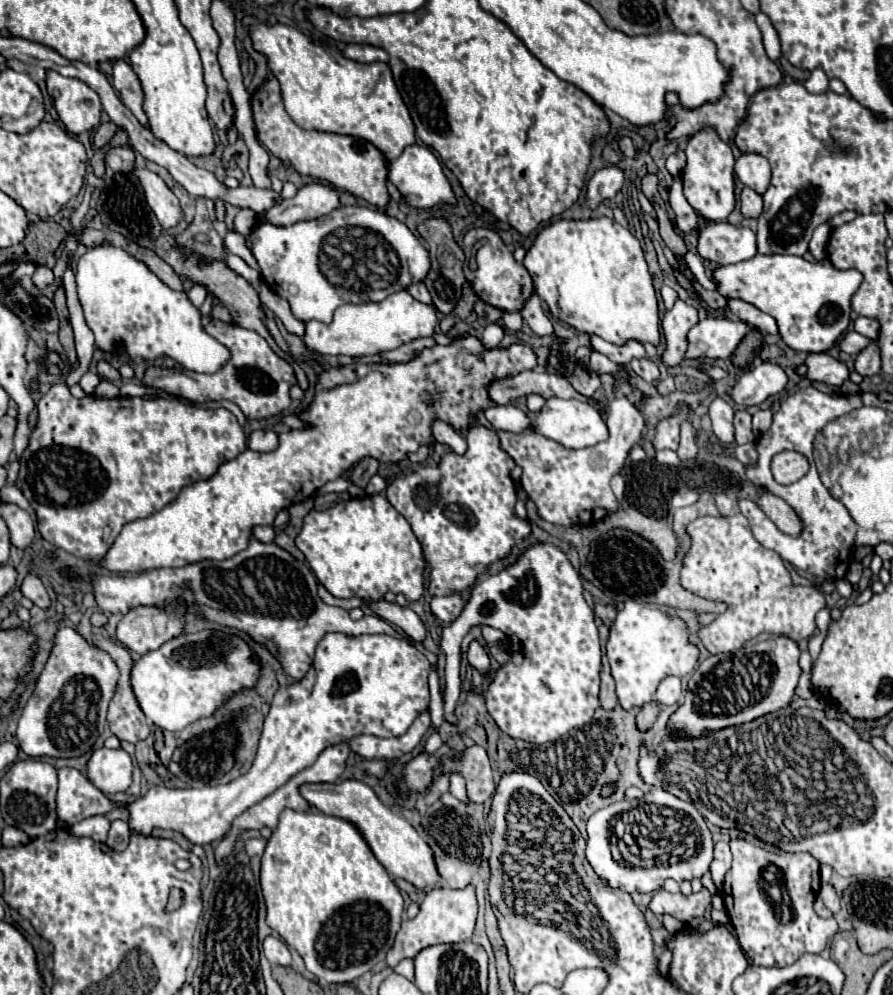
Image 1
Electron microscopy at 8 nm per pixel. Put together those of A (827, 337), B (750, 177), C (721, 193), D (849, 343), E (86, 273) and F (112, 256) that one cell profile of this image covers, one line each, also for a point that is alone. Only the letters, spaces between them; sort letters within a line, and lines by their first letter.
A
B
C
D
E F

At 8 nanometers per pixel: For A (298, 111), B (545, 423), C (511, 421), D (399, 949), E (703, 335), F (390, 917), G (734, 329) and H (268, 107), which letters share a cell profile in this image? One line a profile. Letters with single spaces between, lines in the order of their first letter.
A
B
C
D
E G
F
H

